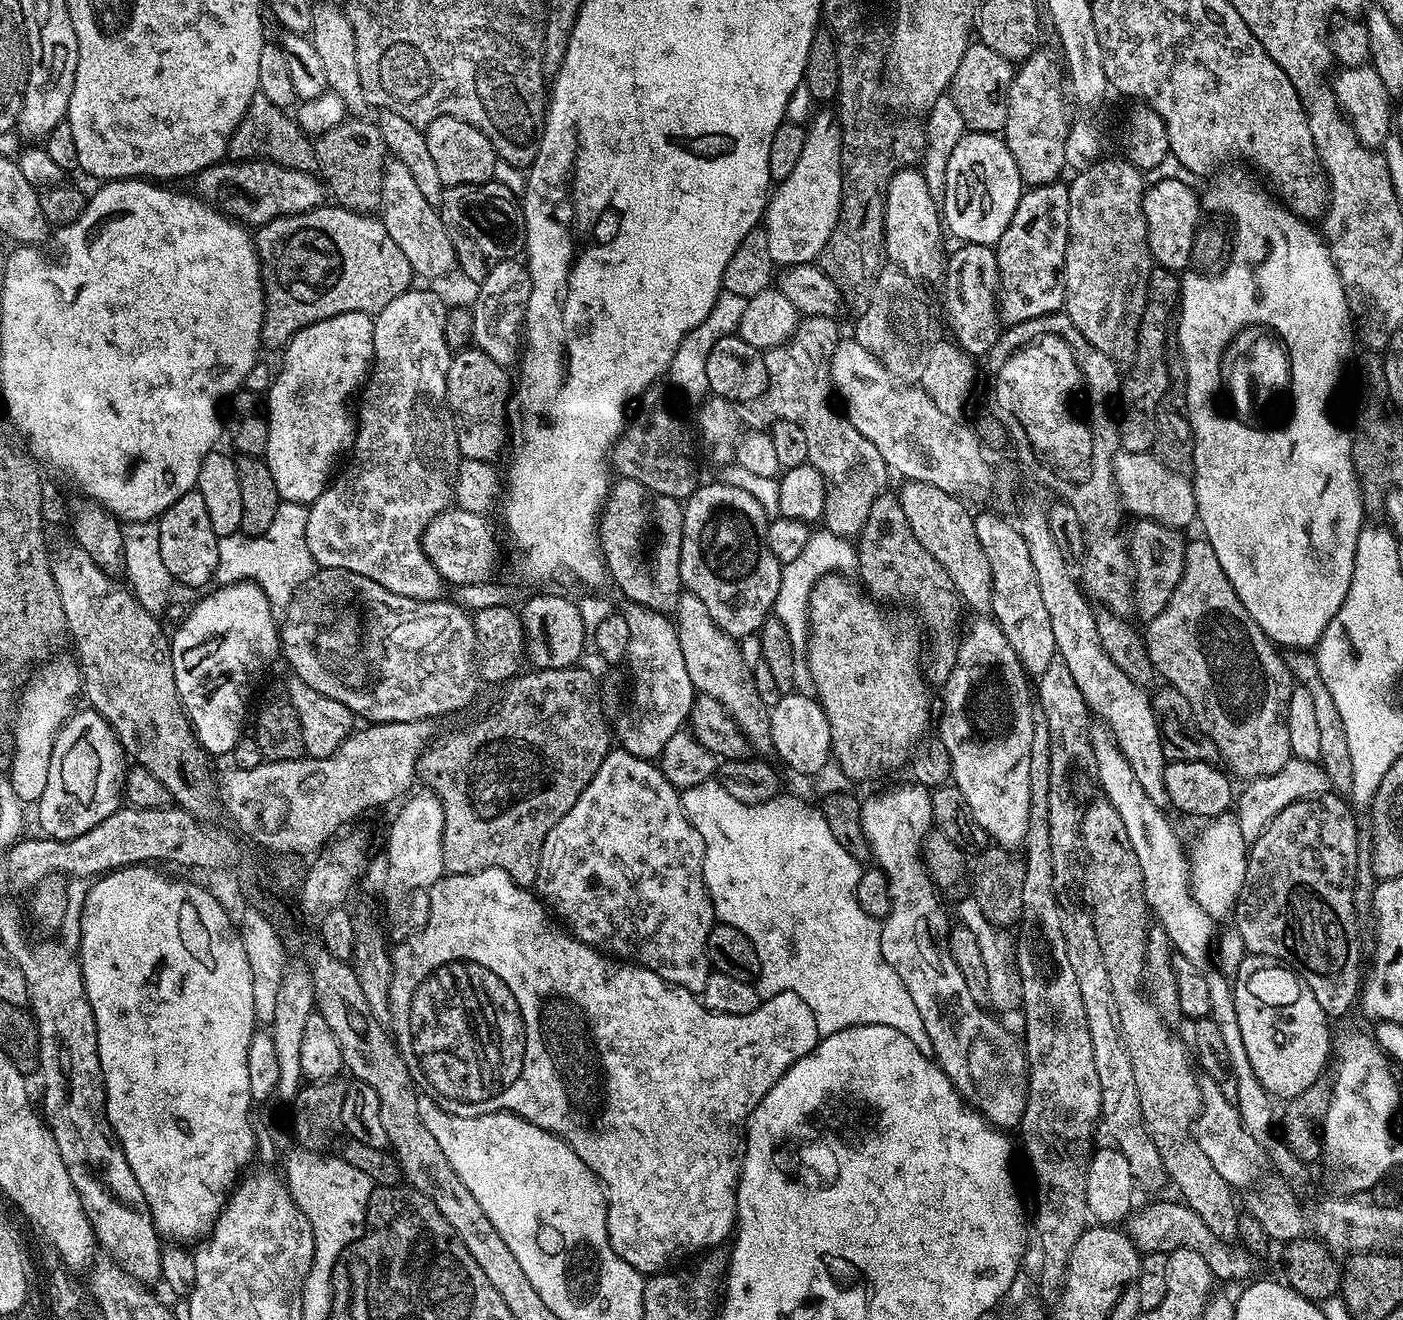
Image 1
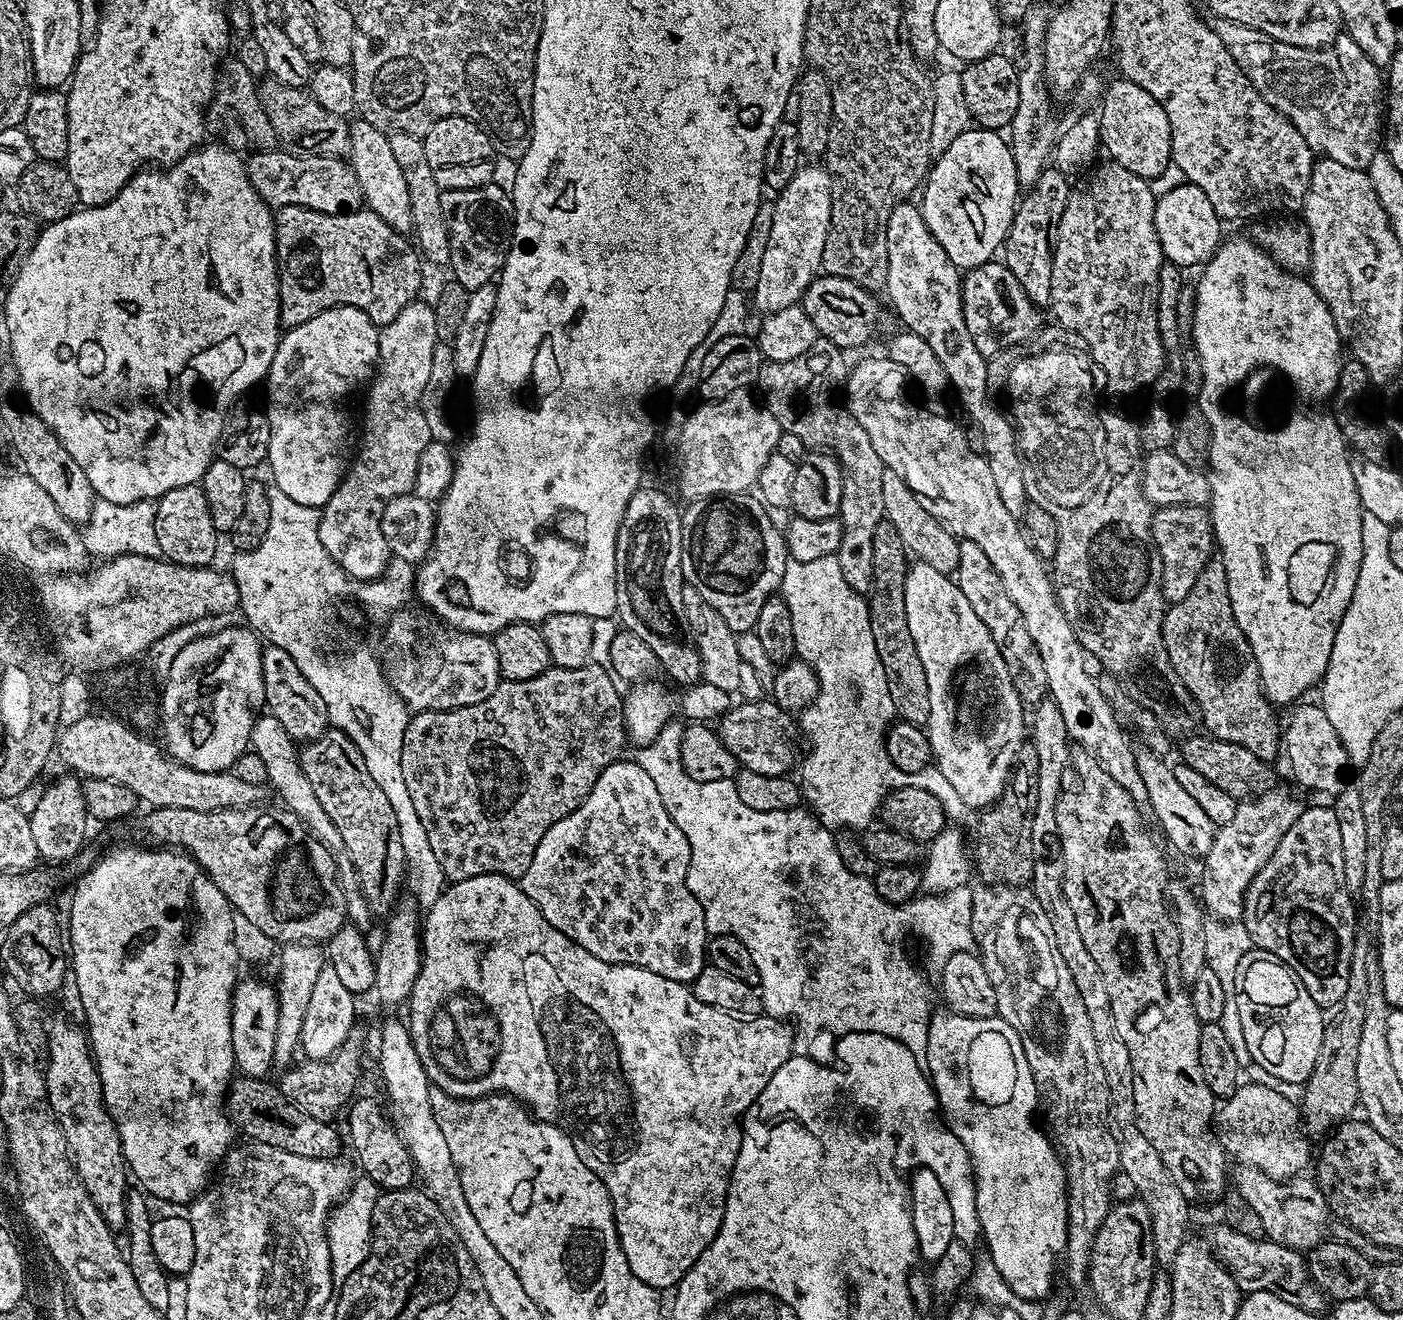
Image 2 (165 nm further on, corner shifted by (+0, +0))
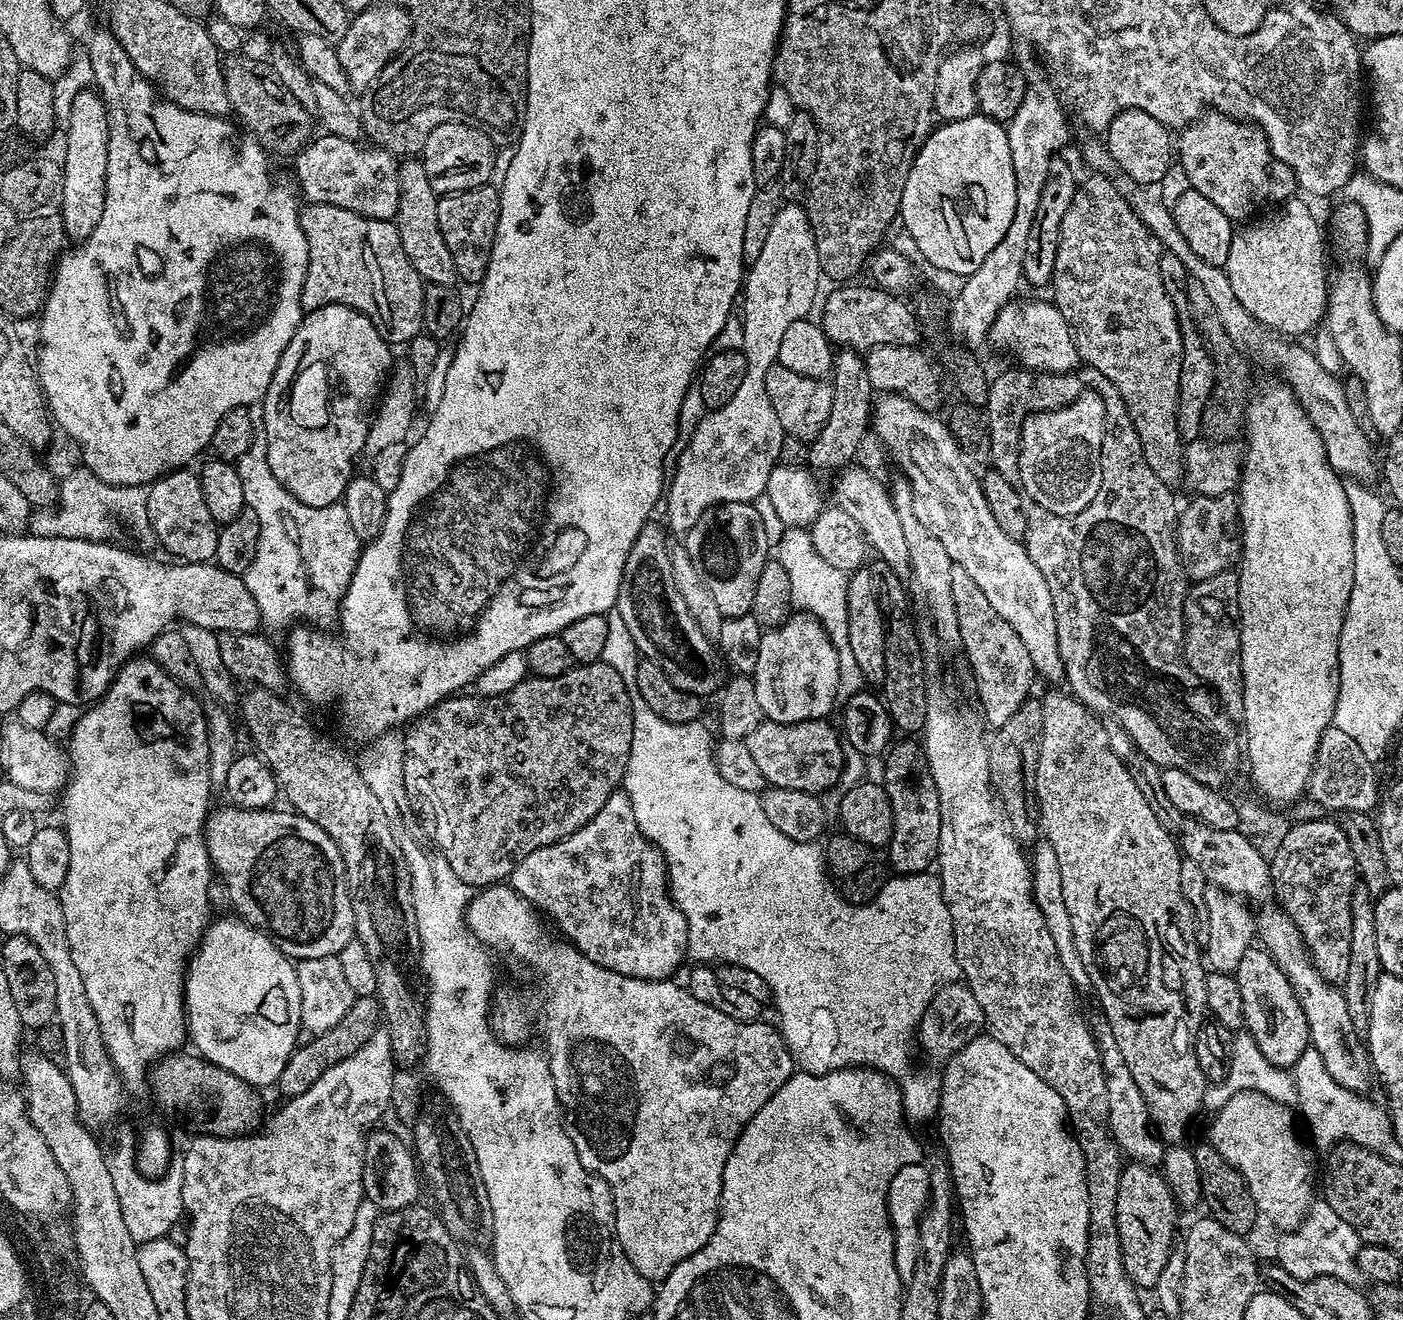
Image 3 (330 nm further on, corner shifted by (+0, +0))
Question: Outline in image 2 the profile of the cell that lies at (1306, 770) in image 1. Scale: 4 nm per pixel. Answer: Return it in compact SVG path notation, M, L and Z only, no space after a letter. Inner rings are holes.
M1276 787L1241 799L1234 810L1234 818L1217 827L1216 837L1206 857L1208 877L1201 882L1200 888L1198 884L1198 896L1203 907L1217 920L1236 922L1243 917L1245 890L1258 870L1262 870L1270 854L1274 854L1278 842L1282 842L1282 834L1298 822L1300 813L1306 807L1305 801Z

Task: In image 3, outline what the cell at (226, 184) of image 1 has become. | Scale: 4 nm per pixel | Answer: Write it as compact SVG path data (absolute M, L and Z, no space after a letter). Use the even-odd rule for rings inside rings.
M317 135L295 153L295 183L308 204L329 204L371 220L395 221L400 197L397 157L379 146L360 146L354 140Z

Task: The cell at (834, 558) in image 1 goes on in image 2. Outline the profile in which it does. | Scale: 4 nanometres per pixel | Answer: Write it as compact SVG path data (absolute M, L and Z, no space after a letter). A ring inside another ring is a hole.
M835 556L814 558L812 562L789 559L780 592L786 606L790 606L796 656L801 652L816 652L814 664L820 664L820 672L816 676L824 692L824 696L818 694L815 698L820 704L814 700L811 703L816 707L816 716L812 716L812 720L816 720L816 744L807 749L808 757L805 760L803 757L798 764L798 783L803 803L829 830L867 829L873 823L871 820L877 819L880 804L893 789L896 780L900 780L902 772L892 764L885 741L872 725L879 722L880 712L892 712L892 699L882 658L878 658L878 646L874 646L868 601L848 585L846 578L842 578L842 566L838 566Z

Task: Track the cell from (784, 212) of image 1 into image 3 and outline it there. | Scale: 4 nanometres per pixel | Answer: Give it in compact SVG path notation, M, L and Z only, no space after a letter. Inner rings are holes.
M796 202L783 205L774 218L774 226L762 245L762 254L751 261L742 284L742 319L745 328L745 344L743 354L748 363L746 378L742 378L742 386L734 393L730 402L709 411L696 424L692 437L684 449L679 449L676 460L676 477L671 477L666 488L666 504L668 500L667 527L679 534L687 534L698 522L698 518L707 508L726 502L754 502L759 496L765 495L770 470L777 466L782 440L786 435L782 422L778 422L778 414L774 414L774 406L770 406L770 394L766 394L766 370L778 361L778 346L782 346L782 337L794 322L805 319L816 300L816 291L820 288L822 273L818 262L818 246L814 238L812 224L808 221L808 213Z

